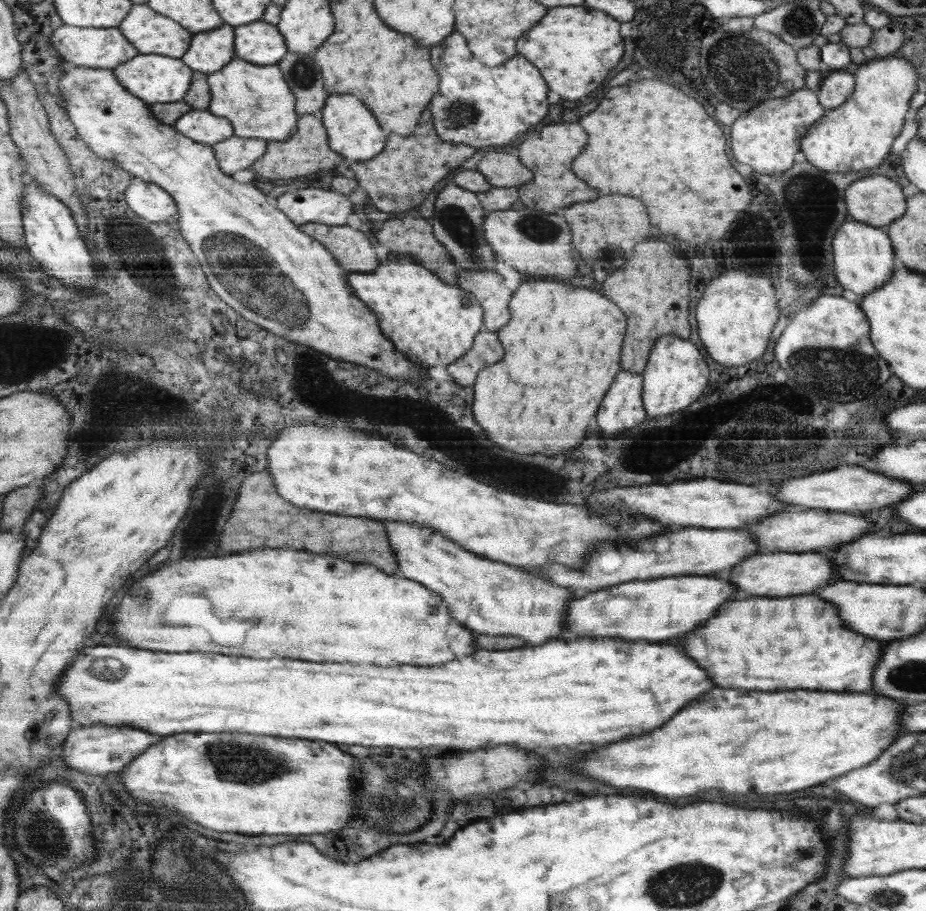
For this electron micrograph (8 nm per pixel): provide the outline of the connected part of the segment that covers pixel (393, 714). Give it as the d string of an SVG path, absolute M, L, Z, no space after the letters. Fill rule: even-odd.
M555 639L549 640L534 648L516 648L512 650L476 650L476 656L468 656L464 660L452 660L452 664L442 666L430 666L430 668L414 668L408 664L396 666L396 668L374 668L374 666L358 666L358 664L316 664L316 662L304 662L304 660L288 660L288 658L272 658L272 660L254 660L254 658L238 658L238 656L224 656L224 654L202 654L202 652L154 652L144 648L132 648L132 646L96 646L88 648L80 660L72 666L72 672L66 672L60 692L68 696L68 702L72 704L72 716L76 716L78 722L84 726L94 726L98 722L102 724L132 724L136 728L144 728L154 734L170 736L170 734L181 734L184 732L246 732L264 736L280 736L284 738L298 738L308 740L324 740L324 742L342 742L342 744L360 744L360 746L398 746L398 748L428 748L428 746L444 746L452 750L478 750L486 746L496 744L516 744L520 748L536 748L536 746L576 746L580 751L589 751L594 748L592 744L604 746L612 740L624 740L630 736L642 736L652 732L654 728L660 728L664 722L668 722L678 710L682 710L688 702L696 700L698 696L706 694L714 688L714 682L708 678L708 674L686 656L682 646L674 644L652 644L652 642L628 642L628 640L603 639ZM98 658L118 658L126 666L126 676L122 680L104 680L92 672L92 664Z

